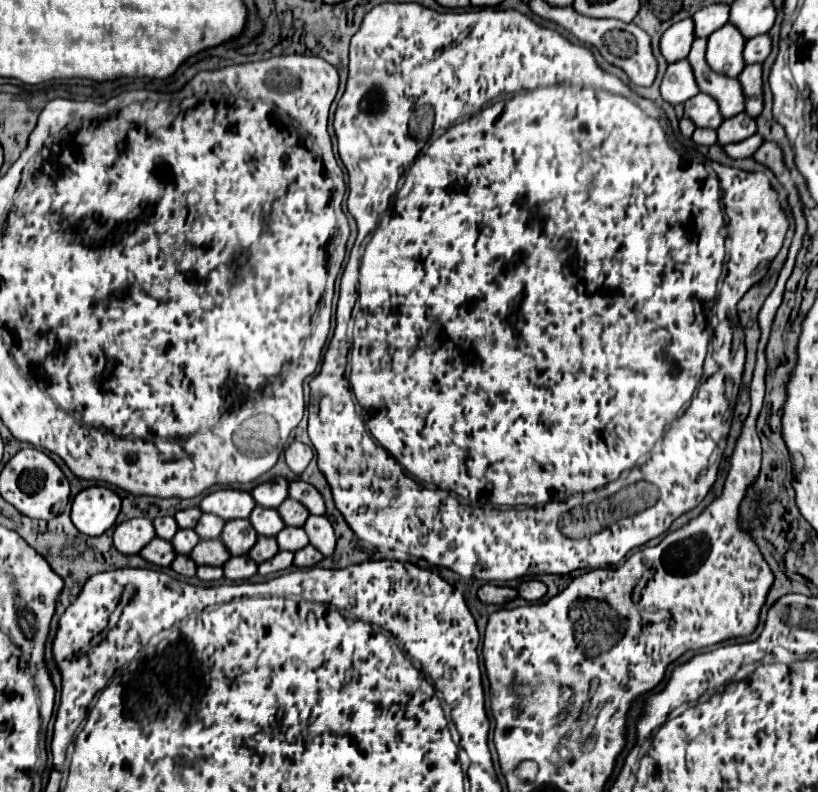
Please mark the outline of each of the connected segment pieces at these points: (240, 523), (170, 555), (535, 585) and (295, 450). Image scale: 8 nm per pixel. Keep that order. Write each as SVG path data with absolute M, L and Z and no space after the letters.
M230 520L226 522L220 540L232 556L242 556L248 554L248 550L256 544L258 534L254 532L248 520Z
M154 538L154 540L150 540L150 544L146 544L146 548L142 548L140 556L146 562L164 568L164 566L172 564L172 560L174 560L176 554L174 554L174 548L172 548L170 542L166 542L162 538Z
M526 580L526 582L522 582L522 584L518 586L518 594L520 594L524 600L528 600L528 602L538 602L538 600L542 600L542 598L546 596L546 592L548 592L546 584L544 584L544 582L538 582L538 580Z
M292 442L286 450L284 450L284 454L286 454L286 464L290 466L290 470L294 472L294 474L302 474L304 472L304 468L308 466L308 462L312 460L312 448L310 446L306 446L306 444L302 444L302 442Z

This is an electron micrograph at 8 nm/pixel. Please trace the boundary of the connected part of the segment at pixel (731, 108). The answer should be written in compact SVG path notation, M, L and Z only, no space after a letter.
M696 38L686 58L692 66L696 84L700 92L712 96L718 102L720 114L724 118L732 118L744 110L740 82L736 78L726 78L726 76L712 72L704 60L704 52L706 52L706 38Z

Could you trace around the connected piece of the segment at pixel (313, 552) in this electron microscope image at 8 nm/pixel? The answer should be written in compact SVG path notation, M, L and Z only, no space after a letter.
M306 546L302 550L298 550L294 554L294 566L296 568L312 568L316 566L324 556L314 548L314 546Z

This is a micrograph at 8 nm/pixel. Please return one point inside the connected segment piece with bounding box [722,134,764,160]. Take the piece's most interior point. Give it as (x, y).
(747, 147)

